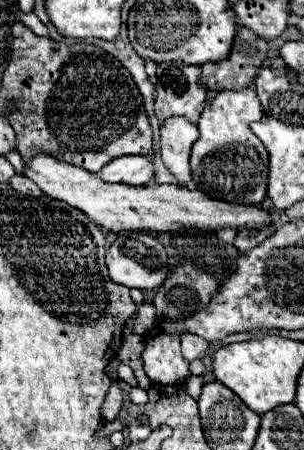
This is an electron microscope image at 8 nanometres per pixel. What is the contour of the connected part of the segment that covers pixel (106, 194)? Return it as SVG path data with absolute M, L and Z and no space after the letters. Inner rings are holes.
M37 155L31 163L25 165L25 177L33 179L47 195L53 199L65 201L71 207L81 209L93 223L99 223L107 231L139 231L149 229L157 233L175 233L187 227L201 231L217 231L223 227L233 229L263 229L273 223L273 213L259 205L235 205L219 199L211 199L203 191L181 187L181 185L157 185L147 183L141 187L125 183L105 183L95 173L89 173L81 167L71 167L59 163L49 155Z

